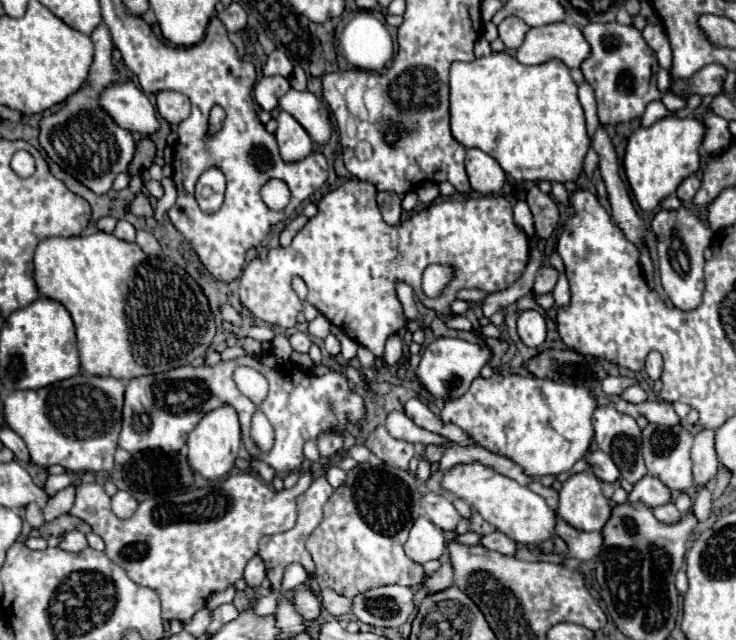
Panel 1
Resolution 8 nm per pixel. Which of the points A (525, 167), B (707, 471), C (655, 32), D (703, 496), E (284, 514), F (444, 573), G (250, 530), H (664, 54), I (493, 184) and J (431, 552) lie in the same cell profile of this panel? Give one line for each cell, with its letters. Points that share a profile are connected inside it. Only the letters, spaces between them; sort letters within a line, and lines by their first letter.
A
B
C H
D
E G
F
I
J

